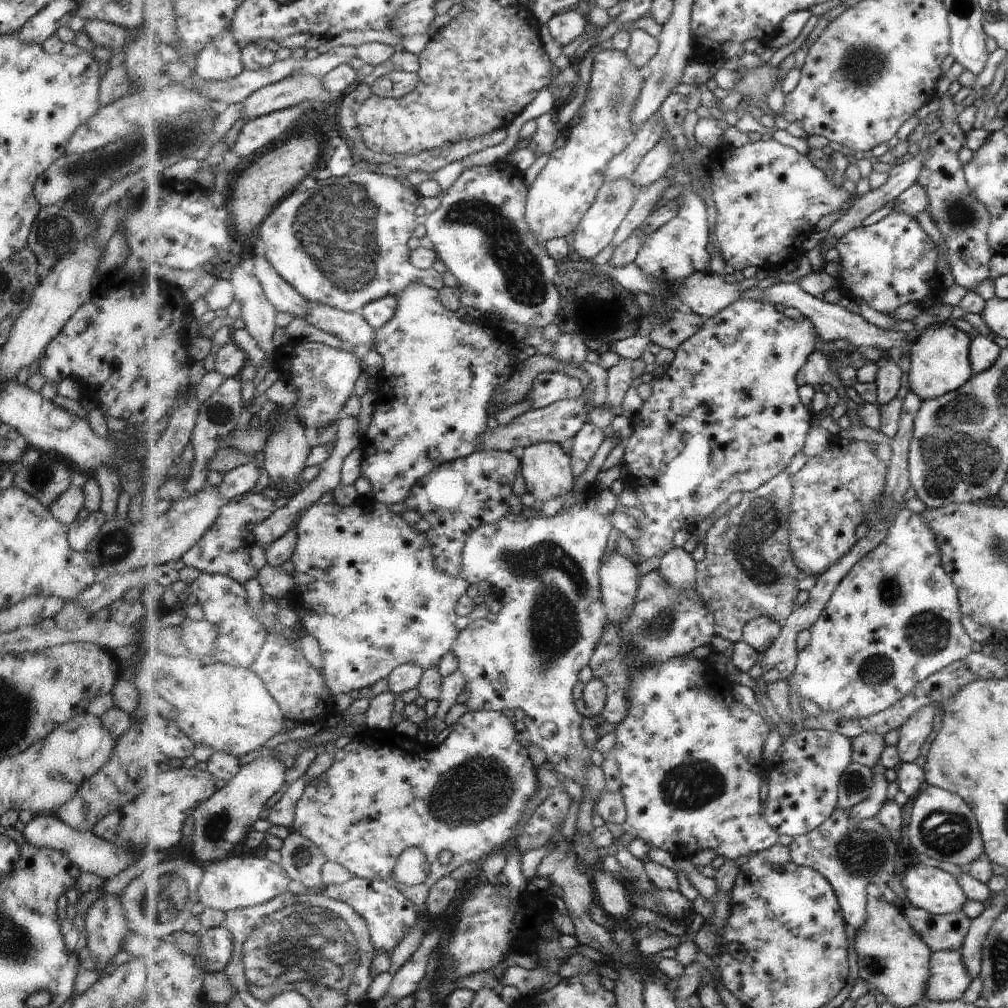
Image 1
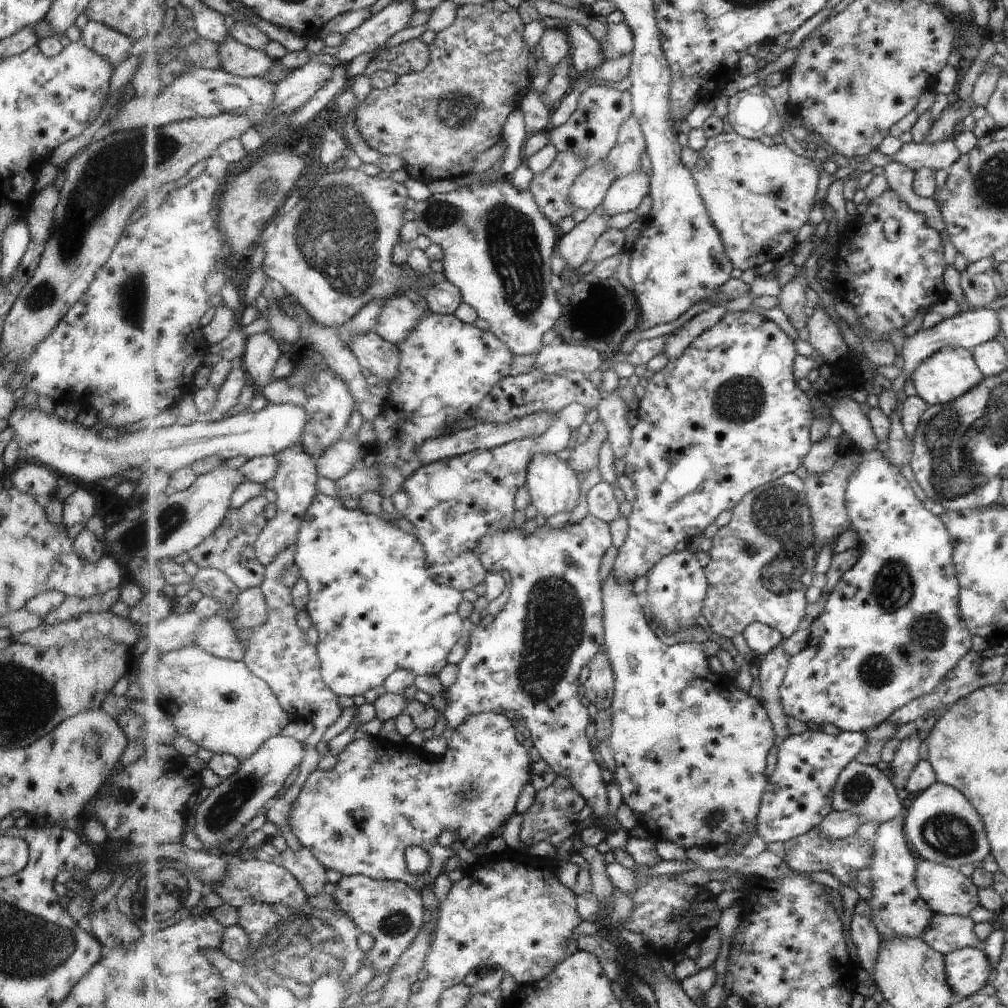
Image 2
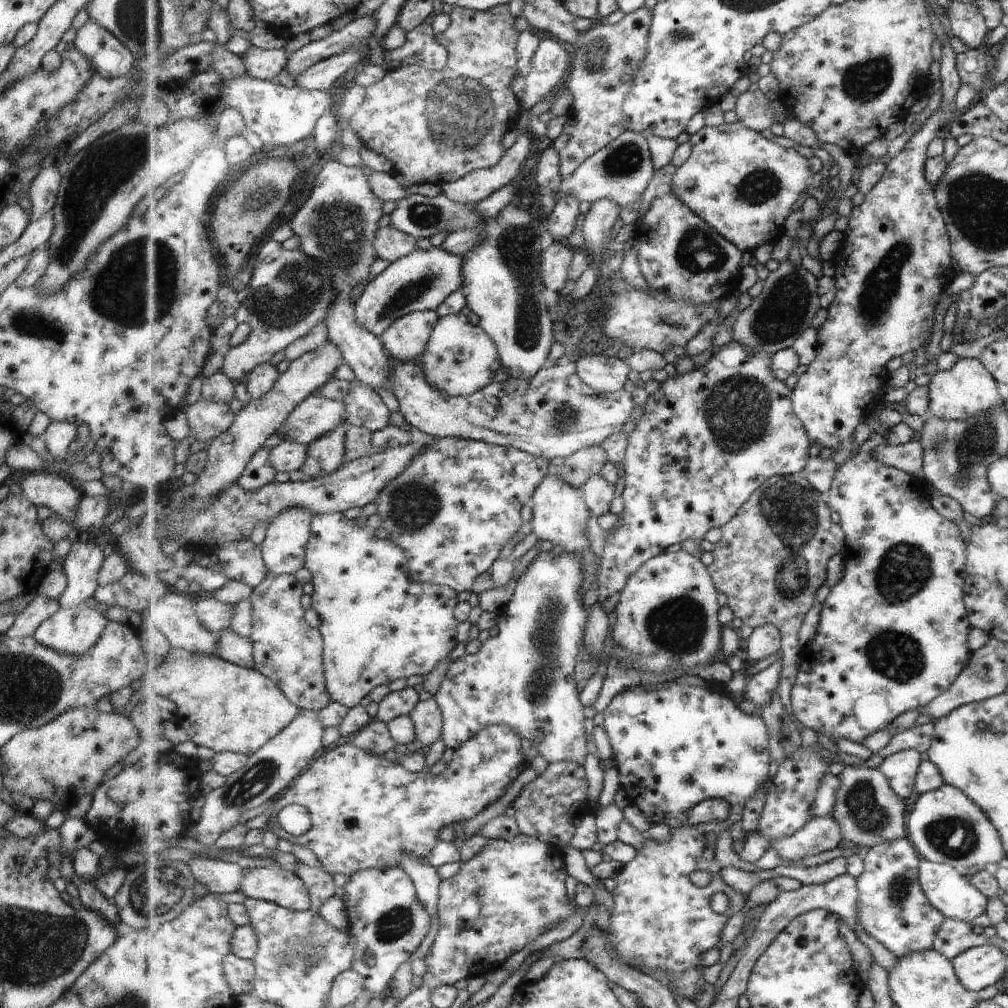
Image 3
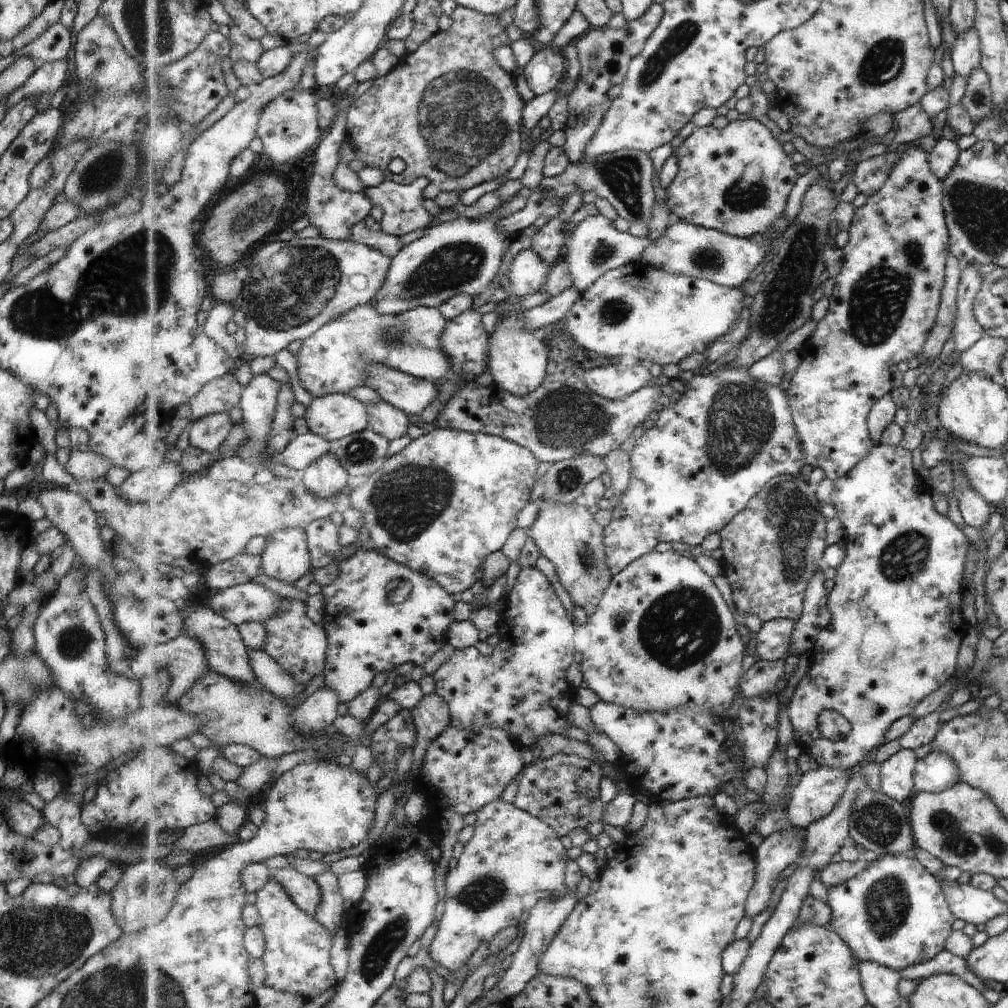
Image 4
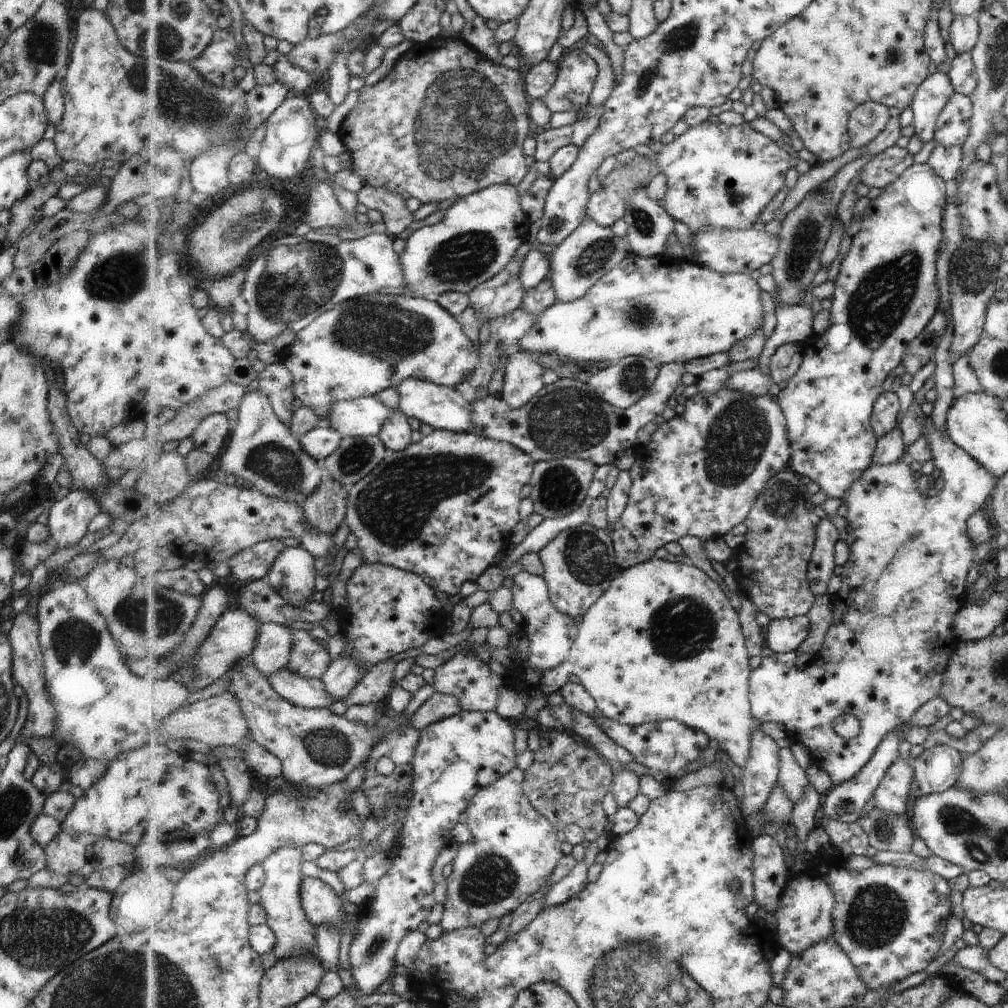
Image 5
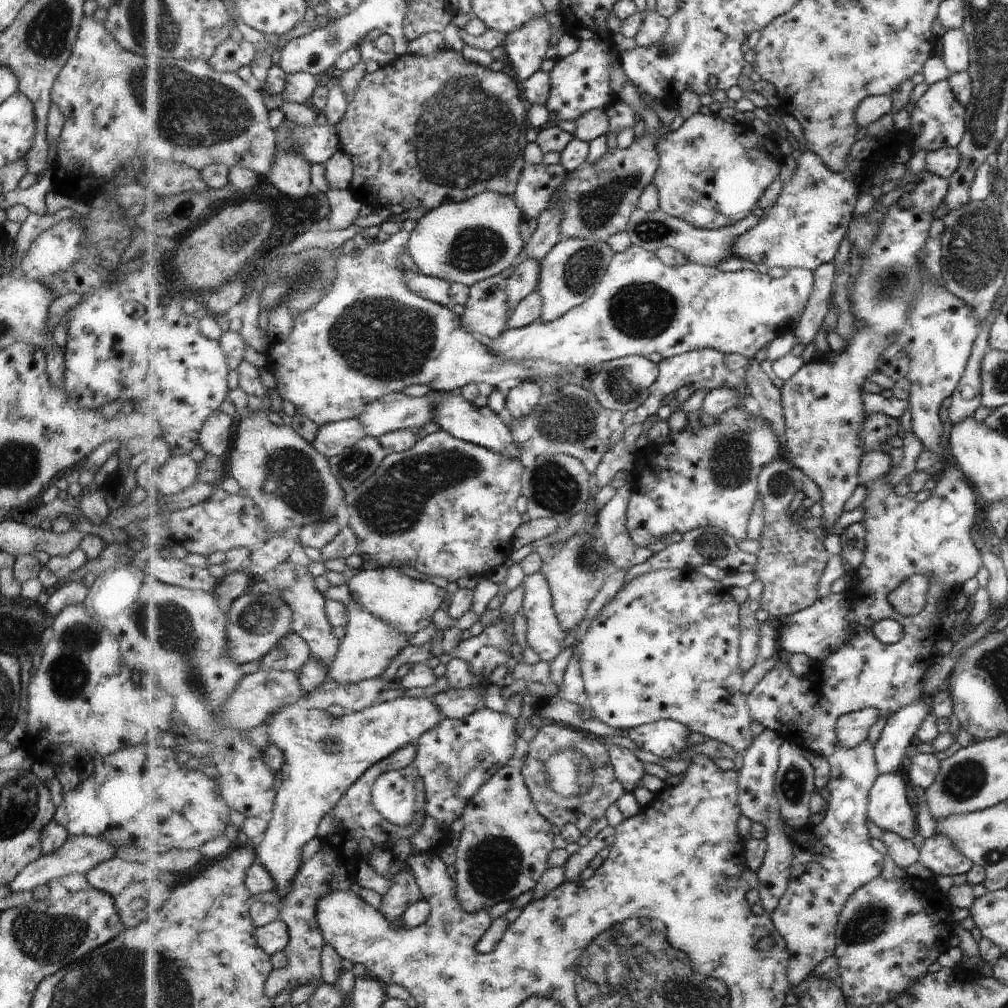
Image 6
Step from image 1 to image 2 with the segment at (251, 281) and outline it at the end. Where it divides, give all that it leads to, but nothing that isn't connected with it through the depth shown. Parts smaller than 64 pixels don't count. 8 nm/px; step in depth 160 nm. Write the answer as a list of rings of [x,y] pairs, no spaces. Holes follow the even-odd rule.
[[[255,333],[246,337],[241,360],[244,361],[250,381],[265,388],[273,379],[273,368],[281,358],[281,348],[267,333]]]

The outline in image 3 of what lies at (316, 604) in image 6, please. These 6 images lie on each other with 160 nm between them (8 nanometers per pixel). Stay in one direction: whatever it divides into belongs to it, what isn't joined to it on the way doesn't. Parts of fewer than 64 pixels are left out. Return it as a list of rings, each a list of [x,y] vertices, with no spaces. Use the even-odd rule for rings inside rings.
[[[292,506],[279,513],[268,524],[266,535],[259,545],[268,572],[276,575],[293,575],[305,568],[307,545],[313,533],[312,512],[304,506]]]

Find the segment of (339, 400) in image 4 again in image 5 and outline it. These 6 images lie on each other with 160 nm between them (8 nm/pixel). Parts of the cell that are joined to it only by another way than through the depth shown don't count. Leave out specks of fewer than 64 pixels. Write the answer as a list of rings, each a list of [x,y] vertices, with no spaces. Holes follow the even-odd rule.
[[[362,397],[347,402],[337,402],[333,406],[331,422],[328,426],[339,430],[343,439],[348,437],[369,437],[381,434],[385,422],[393,418],[393,414],[401,412],[397,408],[389,408],[379,398]]]

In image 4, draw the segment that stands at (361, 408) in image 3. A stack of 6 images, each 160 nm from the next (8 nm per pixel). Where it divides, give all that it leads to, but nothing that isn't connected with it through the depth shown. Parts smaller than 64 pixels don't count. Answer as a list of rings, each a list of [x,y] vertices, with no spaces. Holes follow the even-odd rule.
[[[381,400],[377,404],[367,404],[371,429],[391,441],[407,436],[409,426],[407,414],[389,402]]]

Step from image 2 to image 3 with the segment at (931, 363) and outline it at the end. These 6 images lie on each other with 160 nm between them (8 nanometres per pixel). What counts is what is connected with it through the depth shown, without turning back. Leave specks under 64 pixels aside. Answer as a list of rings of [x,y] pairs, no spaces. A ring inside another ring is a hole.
[[[957,357],[950,369],[937,370],[930,376],[927,386],[932,416],[946,421],[980,417],[981,413],[996,412],[1003,404],[997,392],[996,379],[977,359],[971,357]]]

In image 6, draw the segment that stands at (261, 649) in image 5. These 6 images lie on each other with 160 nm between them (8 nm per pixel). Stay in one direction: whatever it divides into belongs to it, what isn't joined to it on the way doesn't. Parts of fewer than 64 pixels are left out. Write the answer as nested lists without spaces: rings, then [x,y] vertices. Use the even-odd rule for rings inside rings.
[[[289,634],[260,662],[260,671],[299,672],[313,657],[309,644],[299,634]]]

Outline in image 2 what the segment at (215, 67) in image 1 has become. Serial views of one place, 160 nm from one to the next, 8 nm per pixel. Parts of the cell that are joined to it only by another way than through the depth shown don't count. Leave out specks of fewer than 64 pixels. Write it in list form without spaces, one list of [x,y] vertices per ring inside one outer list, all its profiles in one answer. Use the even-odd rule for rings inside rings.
[[[231,33],[220,44],[220,68],[238,77],[263,77],[277,60],[240,43]]]

